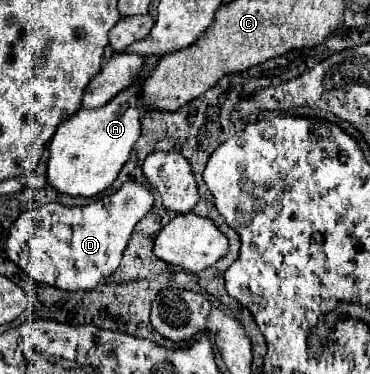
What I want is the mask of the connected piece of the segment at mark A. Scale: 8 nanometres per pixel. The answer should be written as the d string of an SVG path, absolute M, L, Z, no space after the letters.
M139 75L131 85L119 91L107 105L99 109L79 109L63 121L49 143L47 179L57 191L71 197L95 197L107 191L121 167L127 163L133 145L141 135L141 107L139 107Z

